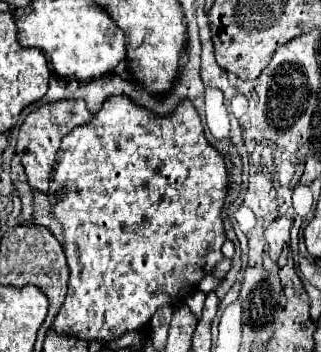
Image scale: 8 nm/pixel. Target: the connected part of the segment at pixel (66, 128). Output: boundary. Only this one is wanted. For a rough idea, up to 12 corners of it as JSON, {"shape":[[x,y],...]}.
{"shape":[[83,100],[47,102],[19,128],[29,186],[49,190],[67,132],[91,120]]}

